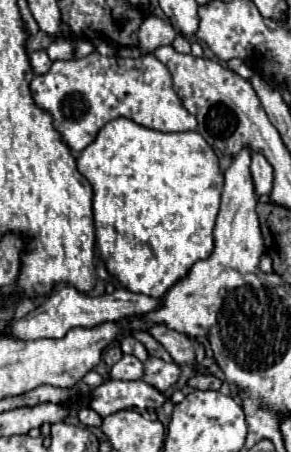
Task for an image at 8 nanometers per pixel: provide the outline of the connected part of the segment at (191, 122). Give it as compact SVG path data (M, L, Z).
M94 51L84 59L54 61L48 73L34 75L30 91L34 103L52 115L54 129L74 153L88 147L102 125L116 117L126 117L142 127L168 133L196 129L194 115L182 107L172 89L170 73L154 55L124 59L116 55L104 57Z

